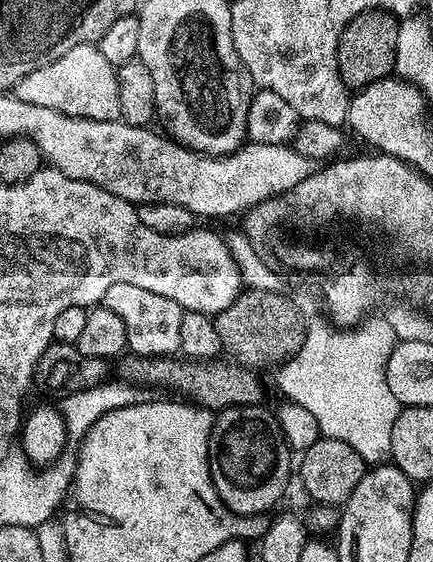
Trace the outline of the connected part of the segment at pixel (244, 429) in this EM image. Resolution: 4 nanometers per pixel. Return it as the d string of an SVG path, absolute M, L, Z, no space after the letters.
M260 404L245 406L229 406L226 410L218 411L211 427L211 443L207 449L207 462L211 465L211 479L215 491L219 493L219 501L228 506L233 513L255 514L268 513L279 502L279 497L287 490L287 481L293 476L291 455L293 450L288 445L274 409L266 410Z

